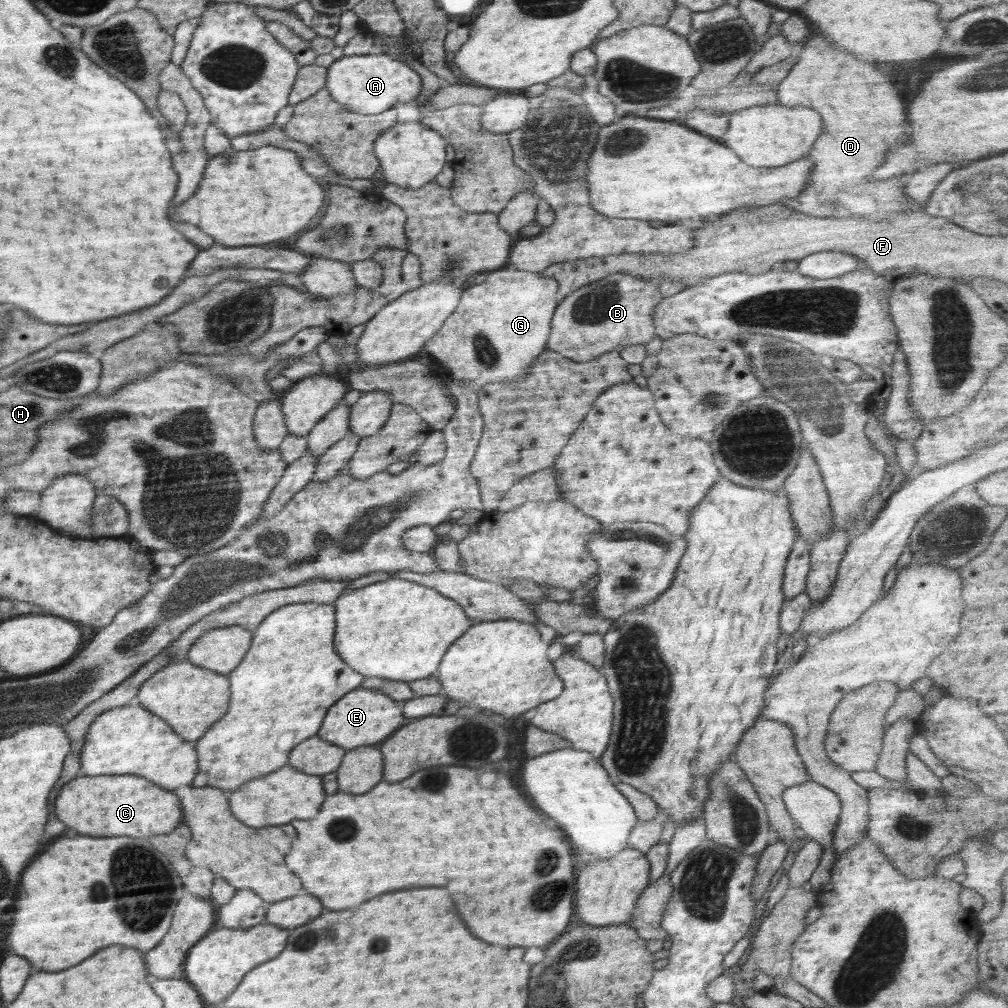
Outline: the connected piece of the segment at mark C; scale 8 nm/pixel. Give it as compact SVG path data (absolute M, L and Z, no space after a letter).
M100 775L77 777L67 782L56 800L56 816L68 828L90 836L136 836L146 839L152 835L168 834L183 822L183 812L176 790L168 790L138 775Z

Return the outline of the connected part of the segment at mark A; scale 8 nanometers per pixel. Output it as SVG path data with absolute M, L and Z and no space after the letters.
M386 53L377 55L344 55L336 59L328 67L326 89L330 91L330 98L342 104L351 111L363 115L373 115L393 108L394 104L410 102L420 94L422 82L420 75L402 60L396 60Z

